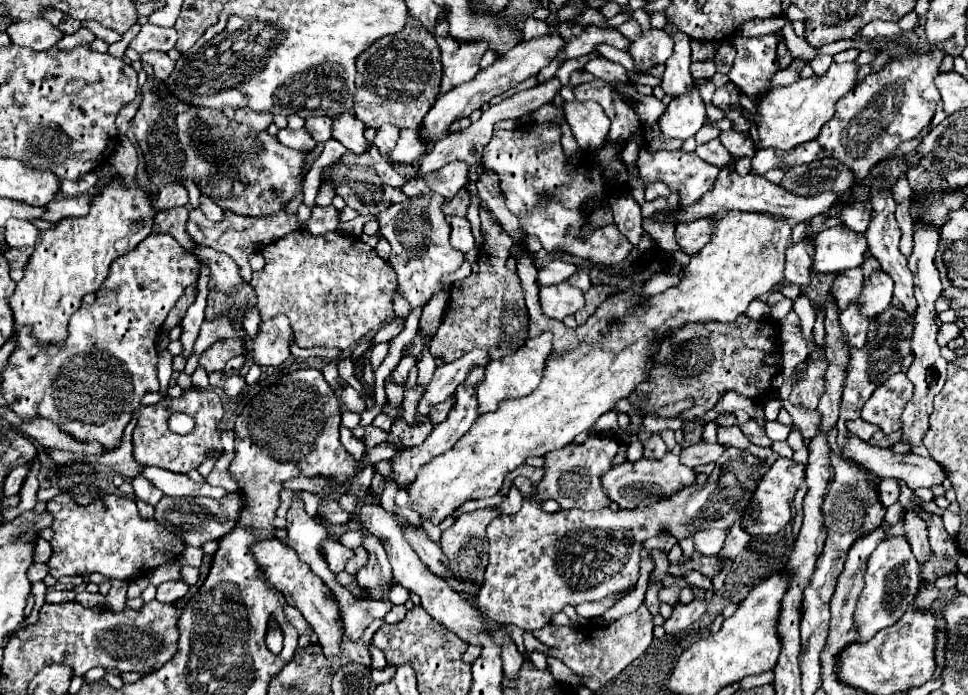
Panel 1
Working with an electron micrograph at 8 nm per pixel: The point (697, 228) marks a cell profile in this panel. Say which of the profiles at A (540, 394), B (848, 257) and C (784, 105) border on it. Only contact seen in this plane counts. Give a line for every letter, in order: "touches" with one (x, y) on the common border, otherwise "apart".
A: touches (707, 240)
B: apart
C: apart

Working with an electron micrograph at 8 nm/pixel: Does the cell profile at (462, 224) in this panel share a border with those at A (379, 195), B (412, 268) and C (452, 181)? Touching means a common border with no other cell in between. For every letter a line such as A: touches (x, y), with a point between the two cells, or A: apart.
A: apart
B: touches (449, 238)
C: apart

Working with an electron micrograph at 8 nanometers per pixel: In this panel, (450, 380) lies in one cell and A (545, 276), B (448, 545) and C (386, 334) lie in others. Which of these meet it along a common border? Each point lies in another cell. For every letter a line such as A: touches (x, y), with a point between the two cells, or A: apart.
A: apart
B: apart
C: apart

